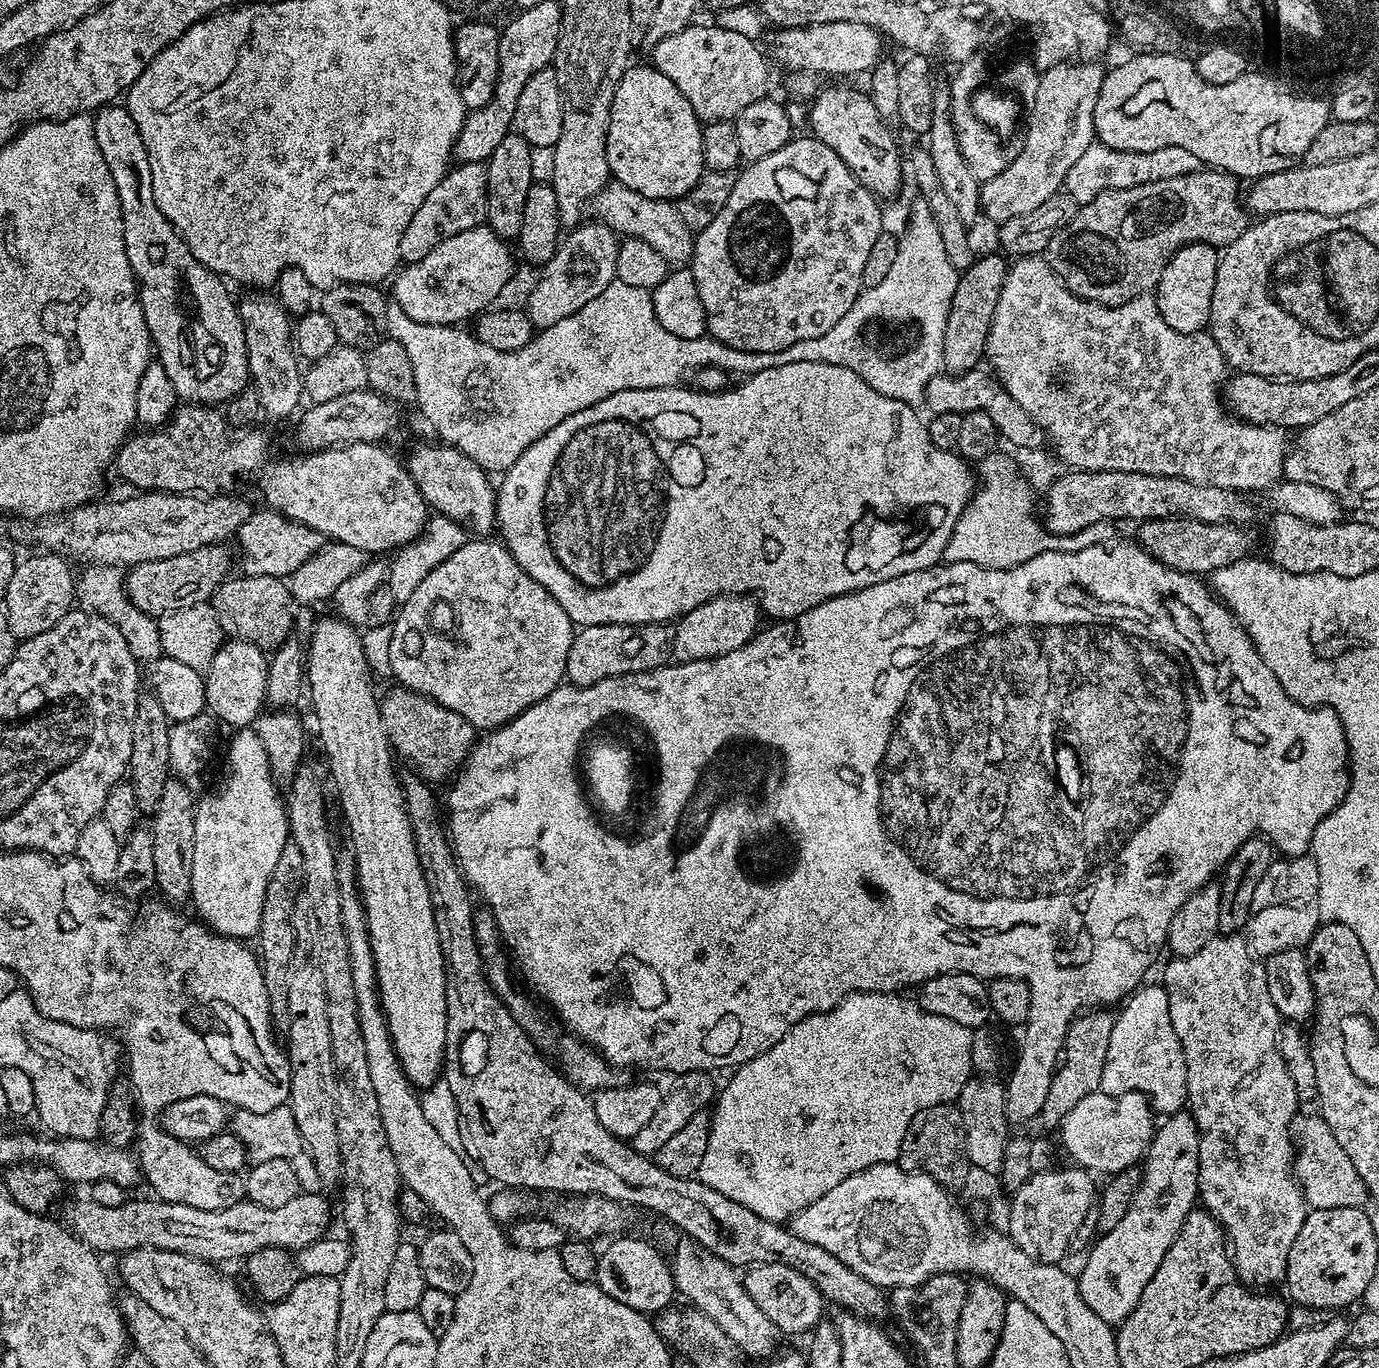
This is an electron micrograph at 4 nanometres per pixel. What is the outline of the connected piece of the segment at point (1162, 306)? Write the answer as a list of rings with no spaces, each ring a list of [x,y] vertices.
[[[1188,244],[1171,256],[1154,292],[1154,307],[1169,328],[1194,334],[1205,325],[1218,260],[1217,249],[1206,244]]]

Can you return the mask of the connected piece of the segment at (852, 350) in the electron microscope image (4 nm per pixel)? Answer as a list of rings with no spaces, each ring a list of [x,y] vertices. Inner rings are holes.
[[[920,196],[910,206],[908,224],[896,245],[894,260],[886,277],[876,286],[864,288],[854,306],[842,314],[842,319],[822,338],[814,342],[814,359],[818,363],[832,363],[843,366],[858,374],[866,385],[872,387],[878,394],[885,395],[884,384],[900,384],[900,376],[908,376],[912,384],[924,376],[929,383],[937,376],[940,365],[940,345],[930,342],[927,348],[920,348],[926,339],[923,336],[923,322],[920,319],[920,300],[951,300],[960,272],[951,264],[942,243],[940,230],[935,222],[928,204]],[[877,320],[880,324],[897,324],[901,328],[900,336],[904,340],[911,338],[909,344],[904,344],[900,352],[875,352],[868,345],[864,335],[868,327]],[[924,352],[924,356],[920,356]]]

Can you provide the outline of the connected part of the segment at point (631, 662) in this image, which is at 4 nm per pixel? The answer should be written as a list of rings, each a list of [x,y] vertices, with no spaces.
[[[608,624],[581,627],[572,637],[572,645],[565,660],[564,675],[569,685],[585,688],[611,676],[650,672],[665,663],[669,643],[670,632],[664,624]]]

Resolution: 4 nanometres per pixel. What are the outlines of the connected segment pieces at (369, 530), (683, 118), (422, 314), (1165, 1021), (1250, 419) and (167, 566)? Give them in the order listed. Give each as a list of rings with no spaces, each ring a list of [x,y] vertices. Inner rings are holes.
[[[351,442],[330,450],[314,450],[300,464],[300,517],[296,521],[316,520],[314,531],[328,530],[327,539],[349,544],[376,556],[378,552],[397,551],[419,537],[424,525],[422,510],[427,505],[407,467],[376,442]]]
[[[653,65],[627,67],[615,88],[605,156],[611,177],[644,197],[673,201],[687,195],[705,171],[702,124],[677,86]]]
[[[478,227],[460,232],[429,251],[424,258],[414,263],[403,265],[391,281],[393,303],[408,314],[412,320],[428,325],[459,325],[462,320],[473,319],[485,311],[497,295],[505,291],[500,285],[500,246],[505,242],[487,227]]]
[[[1141,987],[1131,993],[1123,1001],[1120,1013],[1108,1032],[1108,1045],[1102,1048],[1102,1063],[1098,1068],[1098,1088],[1106,1095],[1120,1095],[1124,1091],[1140,1093],[1150,1101],[1151,1107],[1160,1114],[1176,1114],[1185,1107],[1187,1096],[1185,1094],[1185,1066],[1184,1055],[1181,1054],[1180,1043],[1170,1026],[1168,1012],[1168,999],[1163,987]]]
[[[1239,373],[1234,378],[1226,390],[1226,396],[1229,404],[1236,409],[1235,415],[1244,423],[1299,430],[1320,419],[1319,383],[1316,380],[1285,381],[1248,373]]]
[[[225,543],[202,545],[196,550],[154,561],[144,561],[131,567],[126,574],[128,599],[141,602],[145,613],[163,614],[209,601],[217,585],[229,575],[230,554]]]

